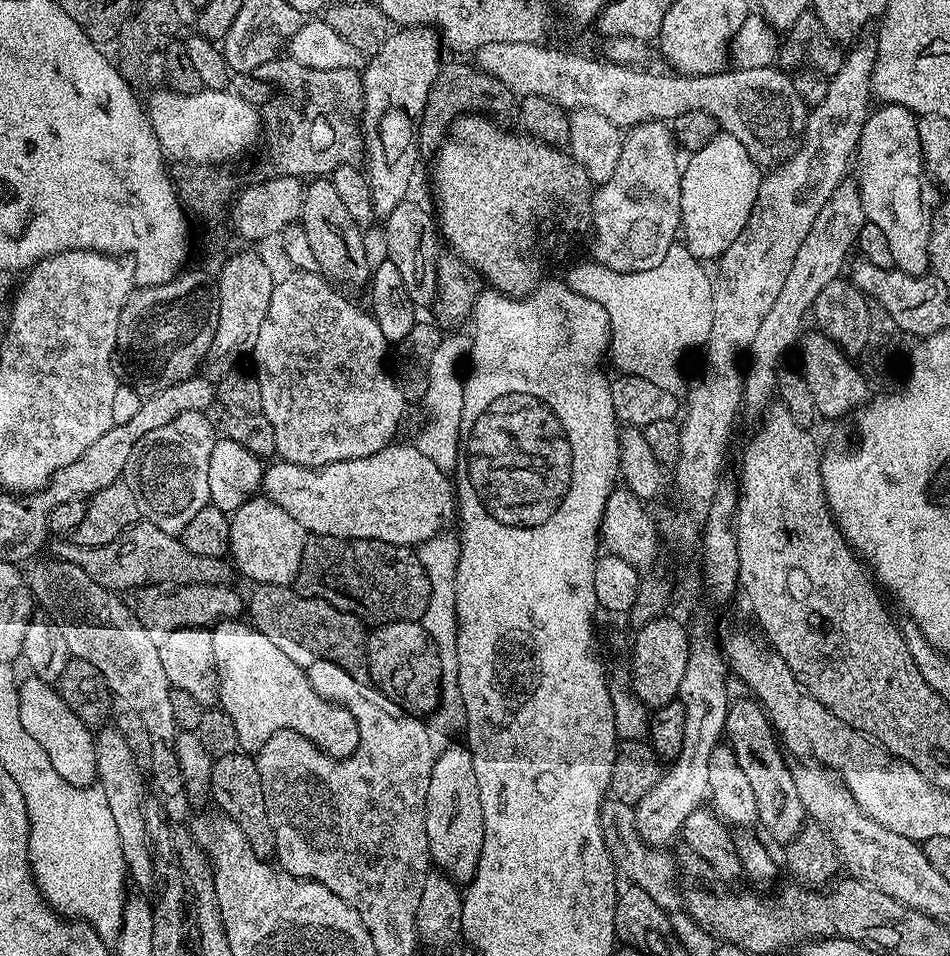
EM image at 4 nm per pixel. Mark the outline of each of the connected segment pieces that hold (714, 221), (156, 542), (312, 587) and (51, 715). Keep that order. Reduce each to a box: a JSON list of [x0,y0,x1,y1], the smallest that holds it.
[[680,131,762,262],[58,519,234,594],[294,535,430,626],[15,675,97,788]]

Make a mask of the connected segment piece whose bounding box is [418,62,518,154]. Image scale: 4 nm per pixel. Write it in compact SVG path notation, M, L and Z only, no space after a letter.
M475 63L448 64L441 67L438 78L430 90L430 98L426 102L424 116L420 119L419 147L430 154L435 153L444 143L449 128L456 121L457 116L465 114L487 114L492 118L501 118L517 111L518 97L510 91L498 78L486 74L477 68Z

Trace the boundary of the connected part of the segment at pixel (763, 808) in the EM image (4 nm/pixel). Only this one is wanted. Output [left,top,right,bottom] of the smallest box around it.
[724,699,806,846]

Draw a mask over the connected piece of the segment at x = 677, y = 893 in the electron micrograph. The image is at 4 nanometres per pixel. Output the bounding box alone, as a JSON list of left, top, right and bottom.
[600,802,682,910]

